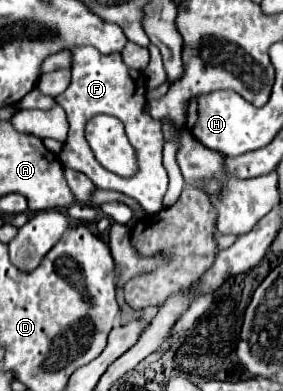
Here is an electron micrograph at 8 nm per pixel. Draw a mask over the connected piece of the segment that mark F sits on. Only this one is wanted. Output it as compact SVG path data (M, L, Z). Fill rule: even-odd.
M83 45L83 47L71 49L71 59L73 59L71 61L71 83L61 95L53 97L55 103L59 103L65 109L67 119L69 119L68 137L64 143L65 147L61 151L63 165L85 173L99 189L119 191L119 193L135 199L147 213L159 213L163 209L163 197L169 187L169 177L163 167L165 139L163 139L161 123L151 119L145 113L145 91L137 89L135 81L129 75L127 65L121 59L121 53L103 55L95 47ZM99 113L119 117L119 121L125 125L129 143L133 145L133 149L137 153L137 173L135 175L131 175L131 177L113 175L111 171L101 167L95 157L91 157L91 147L83 133L85 133L87 121Z

